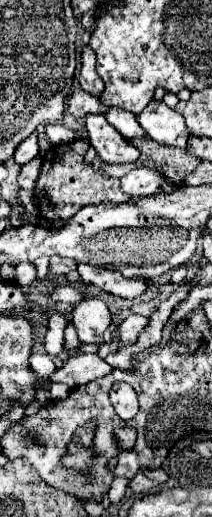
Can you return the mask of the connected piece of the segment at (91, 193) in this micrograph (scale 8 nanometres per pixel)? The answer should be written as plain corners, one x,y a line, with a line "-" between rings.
74,140
74,142
64,144
64,146
54,146
46,152
40,176
36,180
34,198
36,198
36,206
40,210
40,216
46,218
48,222
68,220
80,208
90,206
90,204
128,200
128,194
124,194
120,190
118,178
110,178
106,174
100,174
98,170
94,170
92,166
88,166
84,162
86,150
88,150
86,140

